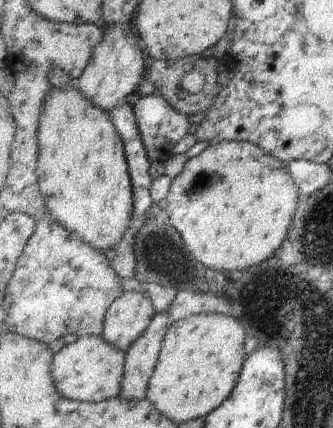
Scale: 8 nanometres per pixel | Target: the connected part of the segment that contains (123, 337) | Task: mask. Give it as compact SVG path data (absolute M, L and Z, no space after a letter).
M125 291L108 308L102 337L126 353L147 331L156 314L155 305L144 292Z

